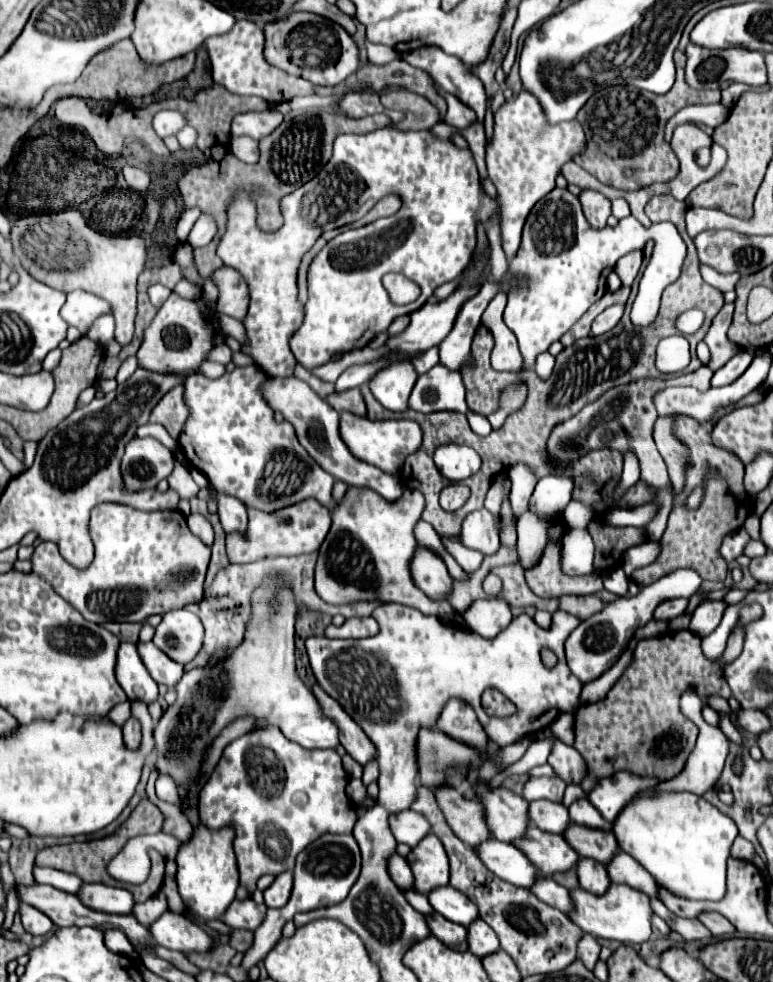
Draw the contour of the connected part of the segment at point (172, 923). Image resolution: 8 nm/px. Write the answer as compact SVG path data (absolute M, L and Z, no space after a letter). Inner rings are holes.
M166 910L152 926L150 932L156 940L156 944L180 950L180 952L204 952L212 948L210 936L204 932L204 940L200 940L200 926L188 920L182 914L176 914L172 910Z

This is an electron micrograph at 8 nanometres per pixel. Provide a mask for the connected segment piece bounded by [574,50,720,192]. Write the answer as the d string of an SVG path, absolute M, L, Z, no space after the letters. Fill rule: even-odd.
M676 50L674 52L674 62L676 62L676 84L668 94L644 94L636 88L632 88L632 124L612 124L612 104L604 108L608 112L608 124L588 124L588 108L584 112L578 112L578 122L582 124L586 132L586 150L574 158L578 166L582 166L586 172L590 172L594 178L598 178L602 184L608 184L612 188L624 190L624 192L634 192L638 186L652 186L652 184L666 184L678 174L678 158L668 146L664 138L666 122L684 106L690 104L714 104L720 102L720 90L696 90L690 88L684 80L684 66L686 66L686 54ZM624 168L644 168L636 180L624 180L620 172Z

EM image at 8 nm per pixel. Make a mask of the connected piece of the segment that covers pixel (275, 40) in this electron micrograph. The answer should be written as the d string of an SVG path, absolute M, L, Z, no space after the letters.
M292 12L288 20L278 20L276 24L264 26L266 34L266 60L294 76L310 80L316 86L336 86L360 70L360 54L352 36L332 20L310 14Z

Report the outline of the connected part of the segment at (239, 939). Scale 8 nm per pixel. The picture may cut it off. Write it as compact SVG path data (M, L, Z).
M234 930L234 932L232 932L230 946L236 948L238 952L246 952L246 950L250 950L252 942L254 942L254 932L250 932L250 930Z

